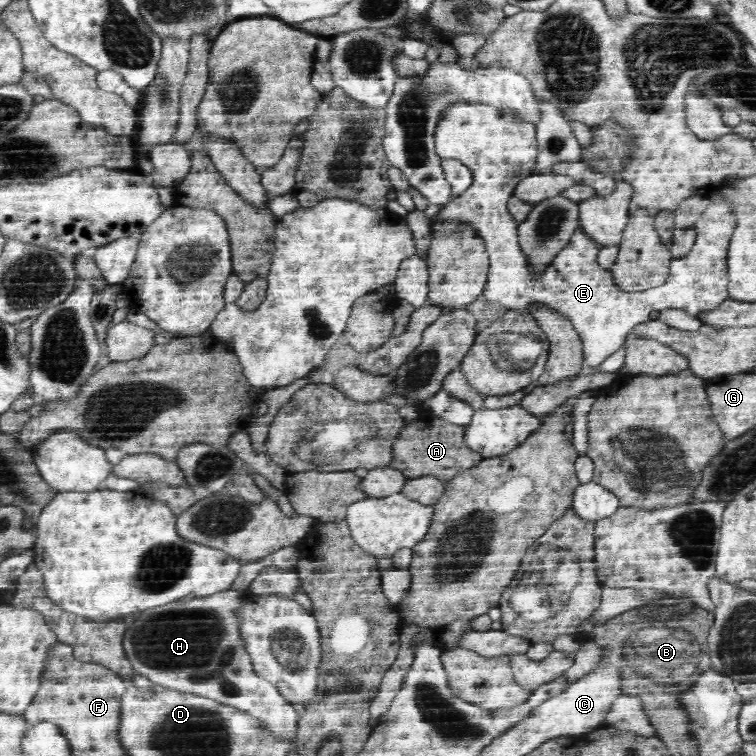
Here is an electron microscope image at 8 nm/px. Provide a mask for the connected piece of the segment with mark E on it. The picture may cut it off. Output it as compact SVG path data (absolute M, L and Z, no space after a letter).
M459 103L444 112L444 118L438 123L436 132L435 151L444 160L458 159L468 169L472 169L473 184L456 199L449 202L438 215L438 222L460 218L462 221L470 221L475 224L481 238L485 241L489 254L489 273L483 295L489 302L502 305L507 310L522 314L536 314L538 310L555 311L560 316L566 317L579 334L583 342L584 363L589 367L598 367L609 356L612 356L626 342L626 336L633 332L636 325L647 321L652 311L662 311L666 308L684 310L691 316L698 317L706 312L714 311L729 298L728 292L728 268L726 256L728 256L728 244L732 238L732 232L736 228L736 215L733 214L731 202L727 202L720 196L720 190L714 190L709 196L710 204L700 216L698 222L692 227L696 230L697 240L694 248L686 255L678 259L672 259L672 276L662 286L648 288L642 292L626 292L620 290L614 282L611 270L602 268L597 261L599 245L589 238L589 234L578 225L578 230L570 243L556 255L553 264L540 278L532 278L528 270L526 257L519 248L517 227L512 214L508 211L508 200L512 198L516 186L532 176L538 174L536 157L538 154L536 129L530 123L516 122L510 114L500 114L494 107L487 104Z

